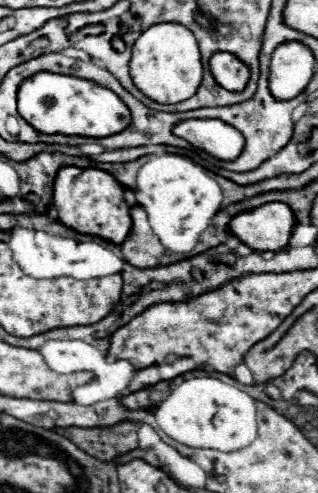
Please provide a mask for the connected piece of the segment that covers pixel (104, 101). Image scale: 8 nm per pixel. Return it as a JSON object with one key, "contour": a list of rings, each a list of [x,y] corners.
{"contour":[[[38,72],[22,82],[18,90],[18,114],[42,134],[102,138],[122,132],[130,124],[130,110],[108,88],[76,76]]]}

